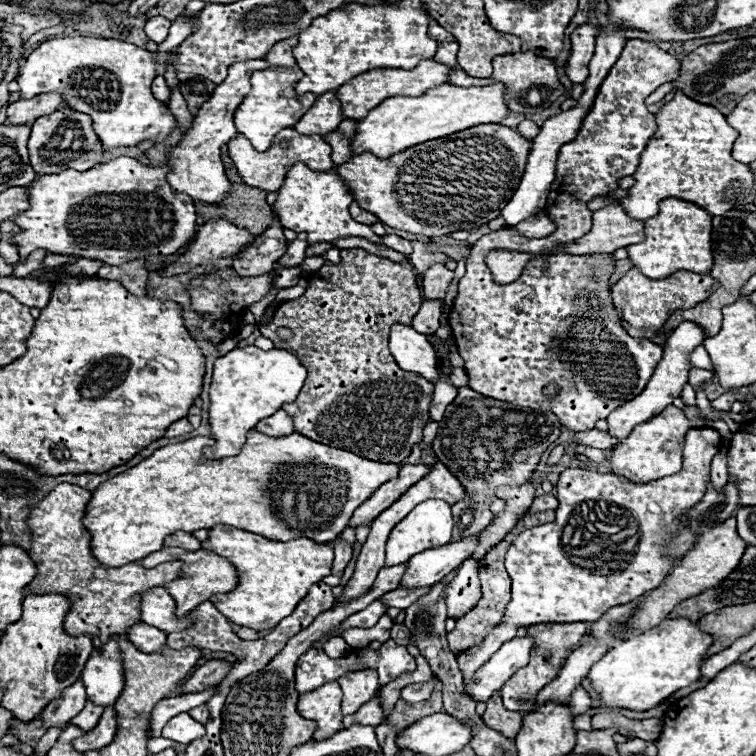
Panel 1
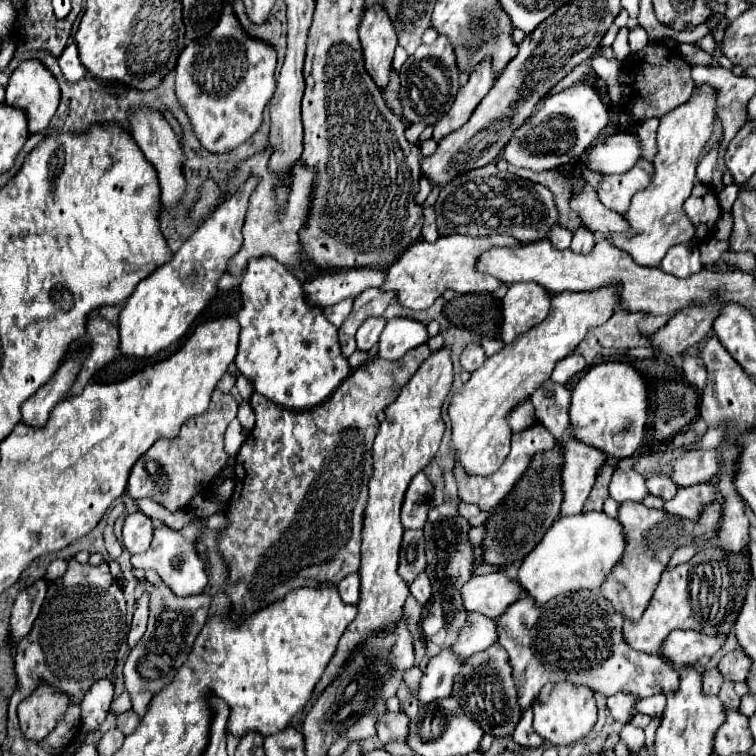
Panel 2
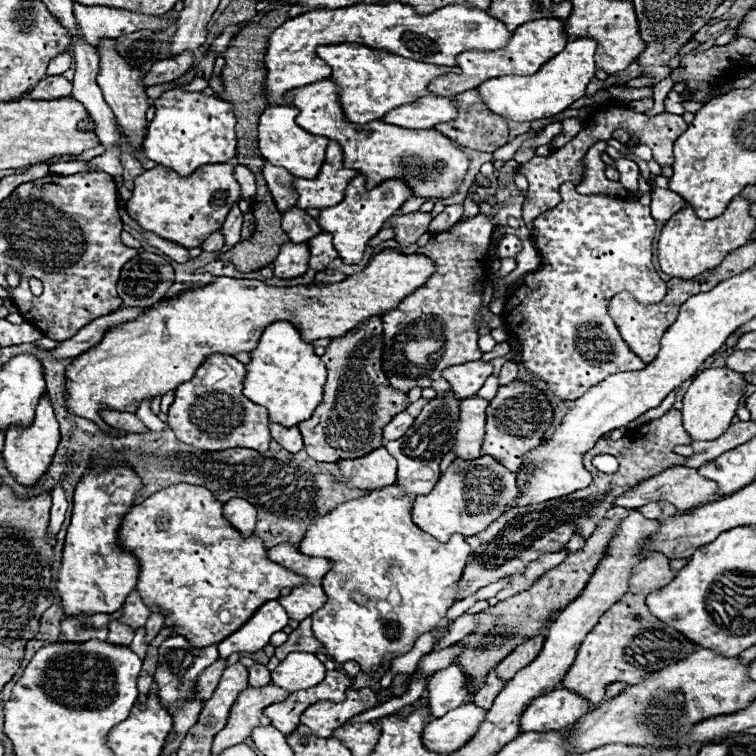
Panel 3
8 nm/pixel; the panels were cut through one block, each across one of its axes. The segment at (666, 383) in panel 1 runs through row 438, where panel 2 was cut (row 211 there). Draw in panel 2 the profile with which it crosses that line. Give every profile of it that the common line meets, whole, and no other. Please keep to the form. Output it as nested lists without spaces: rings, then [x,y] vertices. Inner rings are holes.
[[[640,160],[640,162],[636,162],[636,166],[632,166],[632,170],[624,172],[624,174],[604,176],[596,188],[600,202],[604,206],[624,214],[630,206],[630,198],[638,190],[644,190],[650,184],[652,170],[654,170],[652,162]]]

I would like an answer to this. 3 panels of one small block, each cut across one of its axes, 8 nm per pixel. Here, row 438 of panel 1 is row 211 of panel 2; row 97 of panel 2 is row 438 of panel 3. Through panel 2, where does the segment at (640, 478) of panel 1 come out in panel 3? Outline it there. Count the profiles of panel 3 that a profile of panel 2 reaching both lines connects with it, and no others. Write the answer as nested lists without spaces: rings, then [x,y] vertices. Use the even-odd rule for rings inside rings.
[[[708,368],[694,376],[688,392],[682,400],[682,416],[684,416],[684,428],[690,434],[692,440],[714,440],[716,436],[722,436],[736,416],[736,408],[740,398],[744,396],[746,380],[744,374],[734,372],[730,368]]]

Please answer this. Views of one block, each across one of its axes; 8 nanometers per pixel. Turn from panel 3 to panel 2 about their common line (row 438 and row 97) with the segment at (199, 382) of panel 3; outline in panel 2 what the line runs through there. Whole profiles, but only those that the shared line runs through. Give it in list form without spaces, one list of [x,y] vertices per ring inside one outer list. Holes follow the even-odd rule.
[[[224,6],[220,22],[210,34],[190,42],[184,48],[184,52],[178,58],[176,70],[174,70],[176,72],[176,96],[180,104],[184,106],[186,114],[190,116],[194,132],[206,150],[210,152],[232,150],[240,146],[242,142],[246,142],[262,126],[264,108],[268,100],[272,98],[274,86],[276,86],[274,70],[276,70],[276,48],[262,40],[248,38],[248,34],[242,30],[230,6]]]

